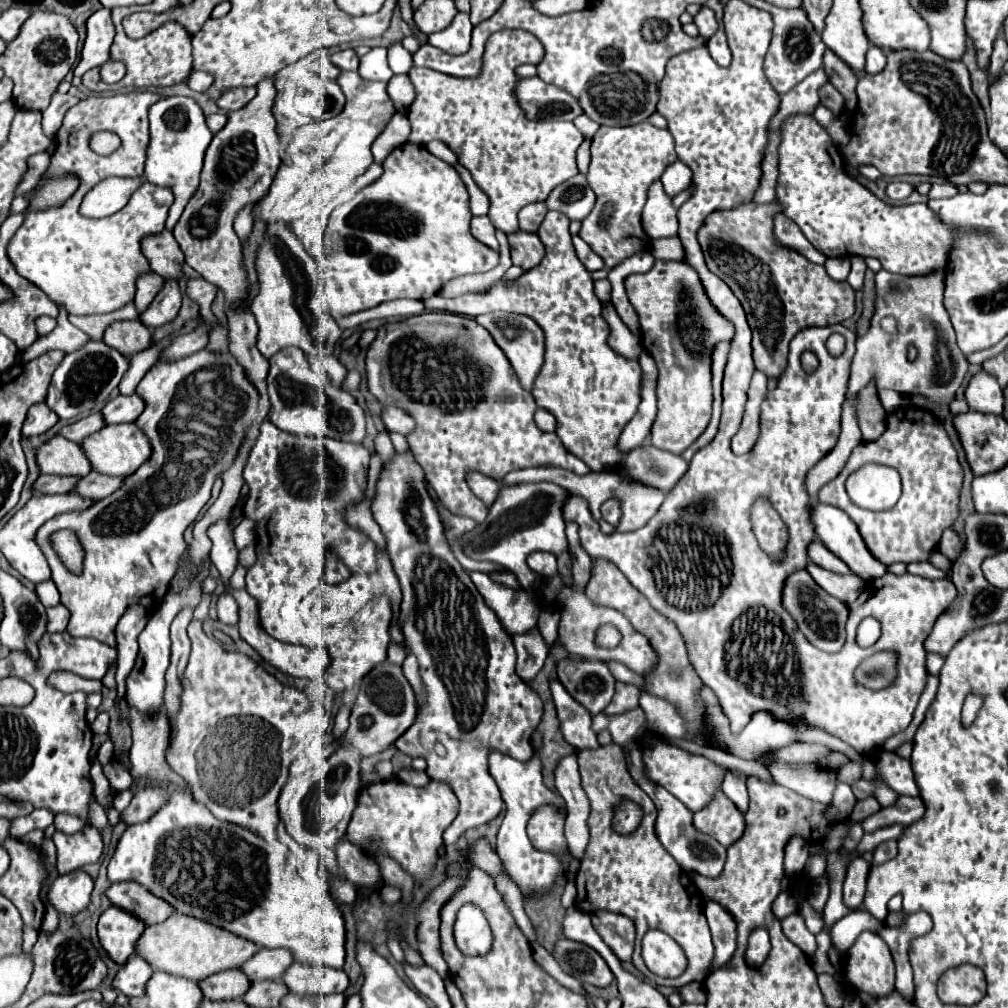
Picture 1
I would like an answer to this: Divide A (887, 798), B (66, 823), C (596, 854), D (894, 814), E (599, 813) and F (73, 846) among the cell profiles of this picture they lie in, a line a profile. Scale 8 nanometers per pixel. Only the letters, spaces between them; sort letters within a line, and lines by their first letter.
A
B
C E
D
F

